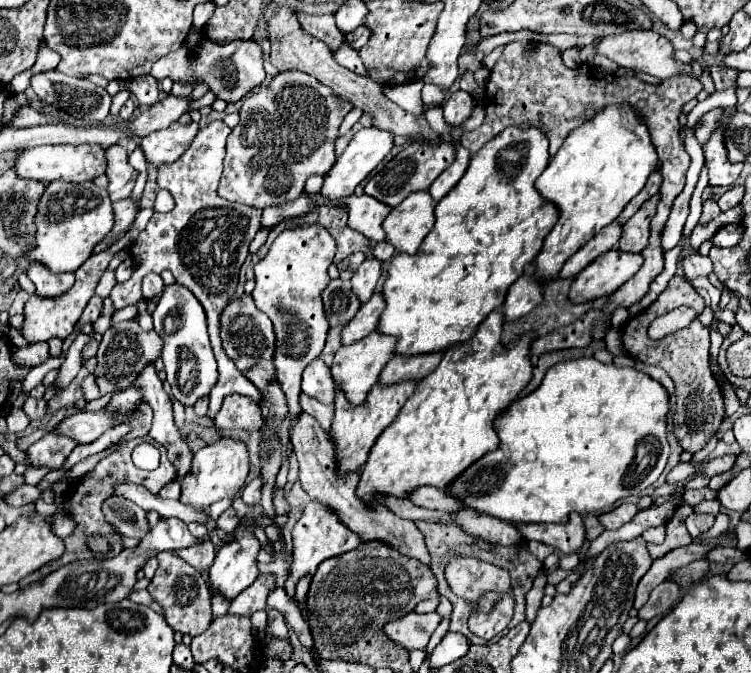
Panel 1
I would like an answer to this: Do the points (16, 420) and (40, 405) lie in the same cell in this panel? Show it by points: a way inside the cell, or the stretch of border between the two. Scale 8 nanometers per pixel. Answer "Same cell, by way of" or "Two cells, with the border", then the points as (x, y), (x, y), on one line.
Two cells, with the border (28, 396), (28, 399), (24, 402), (22, 408), (25, 412), (25, 415), (27, 415), (27, 417), (33, 422), (33, 424)

